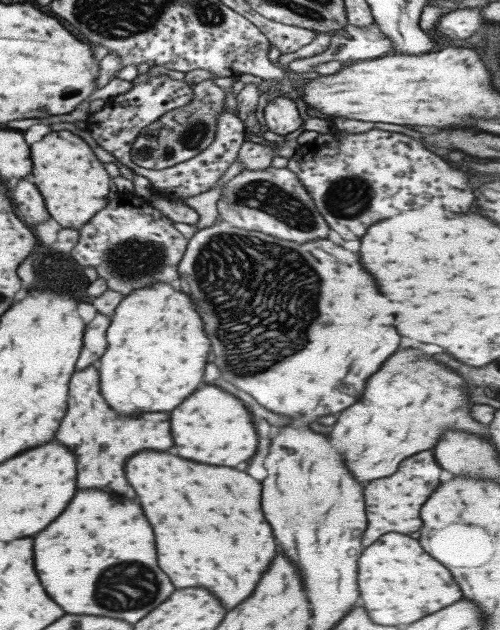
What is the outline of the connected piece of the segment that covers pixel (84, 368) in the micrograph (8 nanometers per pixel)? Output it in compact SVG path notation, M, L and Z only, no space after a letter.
M97 312L85 325L82 335L82 348L74 365L74 372L68 383L67 405L54 438L60 444L69 447L77 455L77 489L101 489L113 493L125 493L121 497L133 499L135 493L123 477L125 460L143 449L165 451L173 445L169 433L169 415L167 413L140 413L124 416L114 412L101 395L97 359L103 355L107 340L105 331L110 316Z

